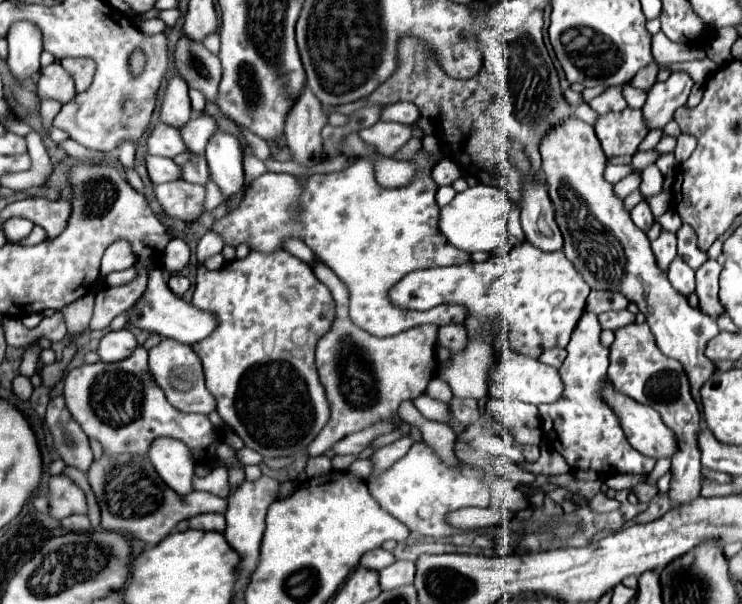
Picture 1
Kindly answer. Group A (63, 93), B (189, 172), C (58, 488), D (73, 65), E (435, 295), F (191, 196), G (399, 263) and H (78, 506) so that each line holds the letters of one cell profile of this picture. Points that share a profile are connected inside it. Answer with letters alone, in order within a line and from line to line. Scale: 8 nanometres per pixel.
A
B
C H
D
E
F
G

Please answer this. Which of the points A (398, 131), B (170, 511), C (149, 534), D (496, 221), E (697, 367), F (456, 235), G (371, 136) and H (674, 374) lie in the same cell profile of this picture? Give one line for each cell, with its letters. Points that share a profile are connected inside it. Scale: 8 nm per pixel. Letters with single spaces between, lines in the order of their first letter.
A G
B C
D F
E
H

